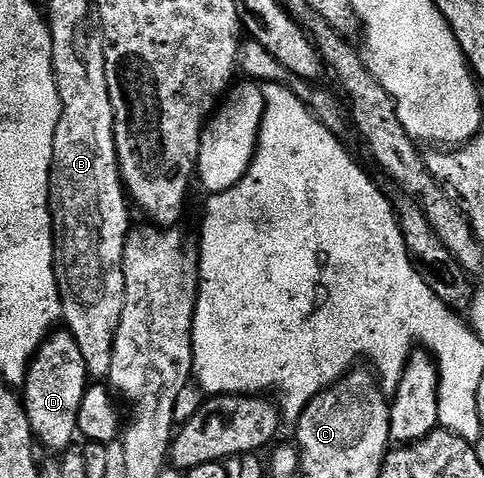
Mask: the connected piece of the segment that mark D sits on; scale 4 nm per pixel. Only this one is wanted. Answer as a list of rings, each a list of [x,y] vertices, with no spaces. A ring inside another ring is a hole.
[[[67,330],[53,331],[36,351],[35,360],[28,366],[28,379],[22,385],[24,409],[30,418],[32,435],[49,453],[59,454],[73,447],[75,440],[72,439],[77,439],[80,430],[78,414],[82,398],[89,387],[90,377],[78,342],[74,342]]]

